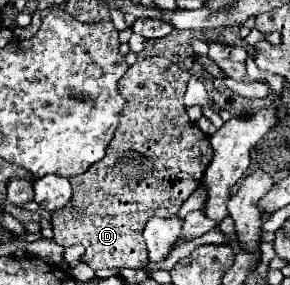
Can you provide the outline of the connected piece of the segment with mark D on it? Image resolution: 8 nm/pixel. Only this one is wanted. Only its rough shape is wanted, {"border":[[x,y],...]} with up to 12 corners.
{"border":[[164,57],[120,79],[106,157],[70,179],[54,241],[92,269],[142,269],[150,217],[202,183],[190,73]]}

